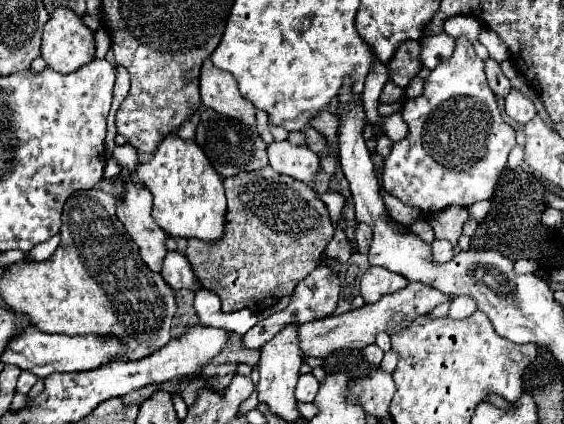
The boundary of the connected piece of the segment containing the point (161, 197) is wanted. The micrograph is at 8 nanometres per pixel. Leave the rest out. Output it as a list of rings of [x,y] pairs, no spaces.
[[[169,134],[153,154],[151,162],[141,164],[135,172],[125,174],[125,180],[145,186],[153,194],[153,220],[173,238],[197,238],[203,242],[217,242],[225,236],[225,190],[223,178],[213,170],[203,150],[193,140],[181,140],[177,134]]]

